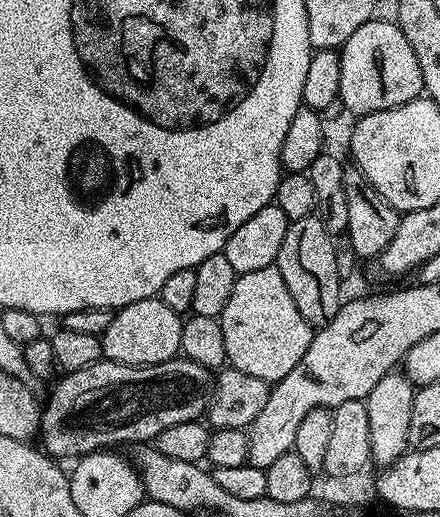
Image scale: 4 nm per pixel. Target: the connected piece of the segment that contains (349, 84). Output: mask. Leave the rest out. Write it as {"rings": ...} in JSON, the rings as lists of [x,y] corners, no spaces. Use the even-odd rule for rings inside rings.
{"rings":[[[372,18],[369,22],[365,22],[365,26],[361,26],[361,30],[357,30],[353,34],[353,38],[349,38],[349,42],[345,42],[339,52],[339,61],[341,62],[341,90],[339,91],[338,103],[344,104],[349,111],[352,112],[352,117],[368,116],[374,112],[381,110],[389,110],[393,106],[401,106],[410,100],[420,99],[424,95],[423,79],[421,78],[421,66],[417,66],[417,54],[413,54],[413,46],[409,46],[409,41],[406,40],[405,34],[399,28],[398,23],[387,20],[379,20],[380,18]]]}

